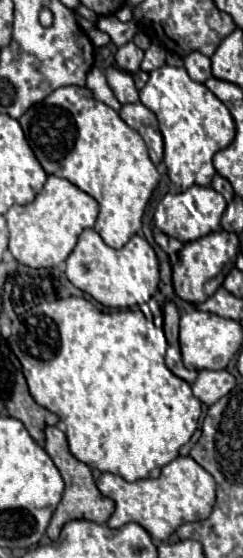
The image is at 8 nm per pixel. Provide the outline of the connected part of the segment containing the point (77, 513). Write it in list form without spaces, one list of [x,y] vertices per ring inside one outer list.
[[[54,425],[54,427],[46,427],[44,433],[46,433],[44,449],[46,449],[46,453],[52,457],[54,465],[58,467],[58,471],[60,471],[64,483],[66,483],[62,501],[58,503],[58,507],[56,507],[56,511],[54,511],[54,515],[52,515],[52,521],[50,521],[50,525],[48,525],[48,531],[46,531],[48,537],[54,541],[54,539],[60,535],[62,525],[68,523],[68,521],[74,521],[74,519],[86,519],[86,521],[94,521],[94,523],[106,523],[108,517],[110,517],[112,511],[114,511],[114,503],[112,503],[112,499],[104,497],[104,495],[96,489],[90,467],[88,467],[86,463],[78,461],[78,459],[70,453],[66,435],[64,435],[56,425]]]

